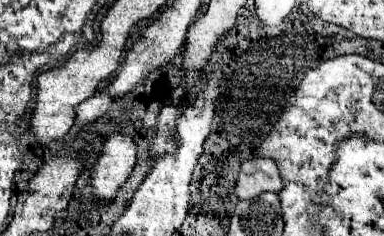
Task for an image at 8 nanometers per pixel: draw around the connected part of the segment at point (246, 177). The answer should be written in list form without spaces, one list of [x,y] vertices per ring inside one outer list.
[[[257,157],[241,165],[237,185],[235,185],[235,195],[239,199],[253,199],[265,191],[279,193],[281,189],[283,189],[283,183],[273,159]]]

